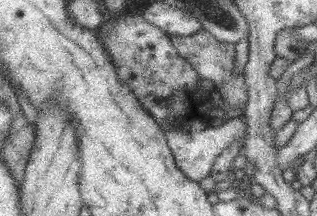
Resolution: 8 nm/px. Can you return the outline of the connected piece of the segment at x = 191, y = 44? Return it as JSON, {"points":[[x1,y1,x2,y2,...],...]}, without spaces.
{"points":[[200,29,191,36,168,36,171,46,183,56,197,72,199,78,204,78,213,82,216,86,215,91,219,93,220,99,224,101,224,109,245,108,246,87,243,83,243,72,233,74,233,58,235,55,234,45,222,43,215,40,206,30]]}

